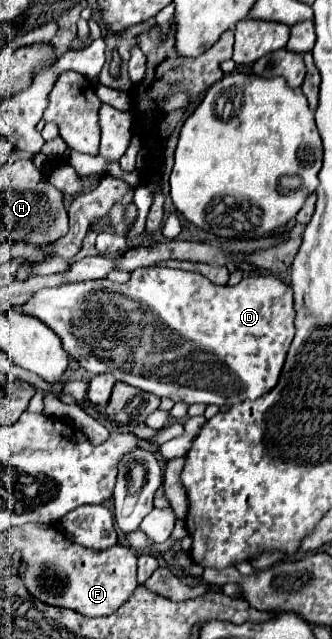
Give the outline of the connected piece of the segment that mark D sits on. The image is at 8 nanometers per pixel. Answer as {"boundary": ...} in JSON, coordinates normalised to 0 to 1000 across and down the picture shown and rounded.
{"boundary":[[[431,418],[407,421],[370,446],[298,437],[123,452],[63,484],[142,505],[184,527],[190,546],[268,584],[334,584],[364,599],[563,634],[617,631],[672,637],[774,624],[816,612],[889,524],[883,452],[834,430],[732,433],[708,449],[666,449],[623,440],[605,427]]]}

